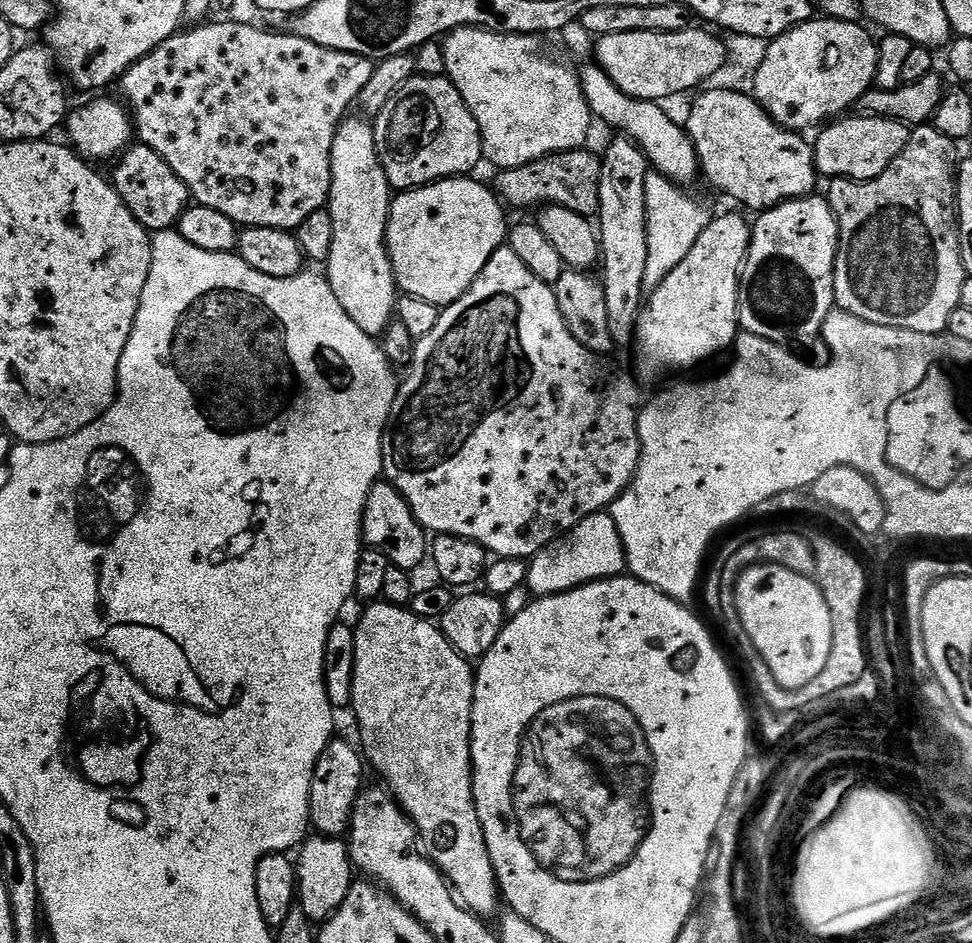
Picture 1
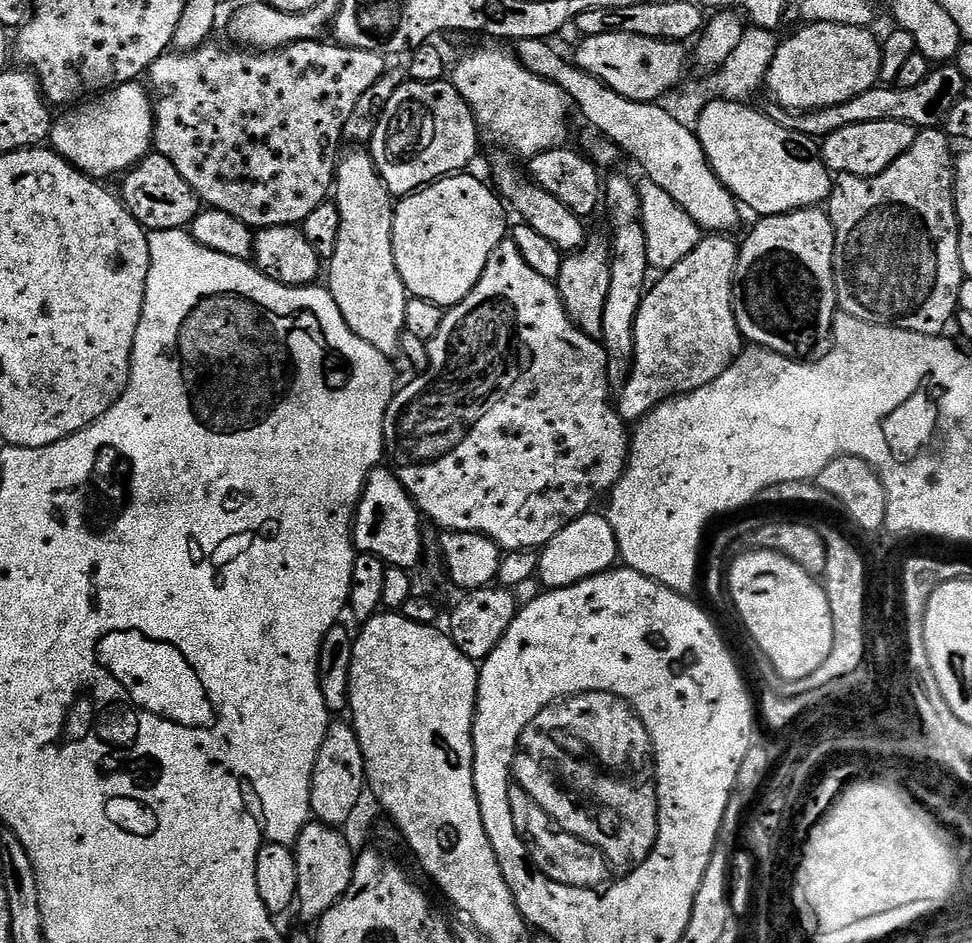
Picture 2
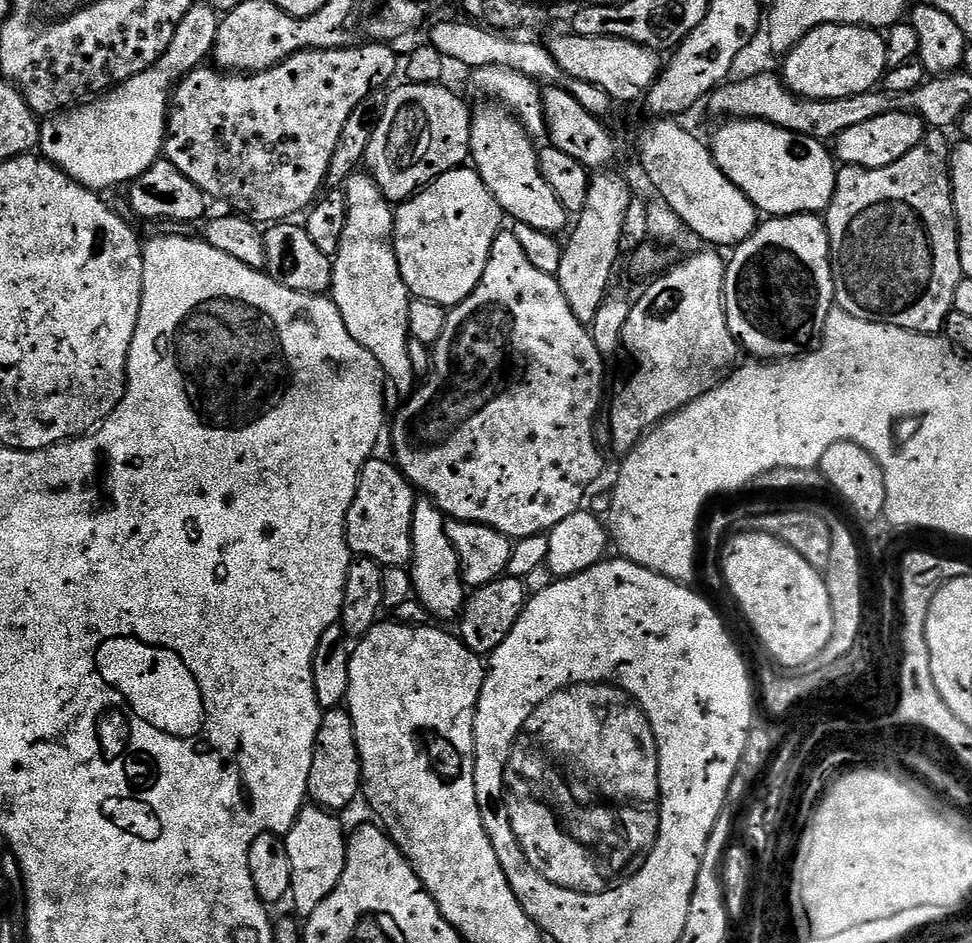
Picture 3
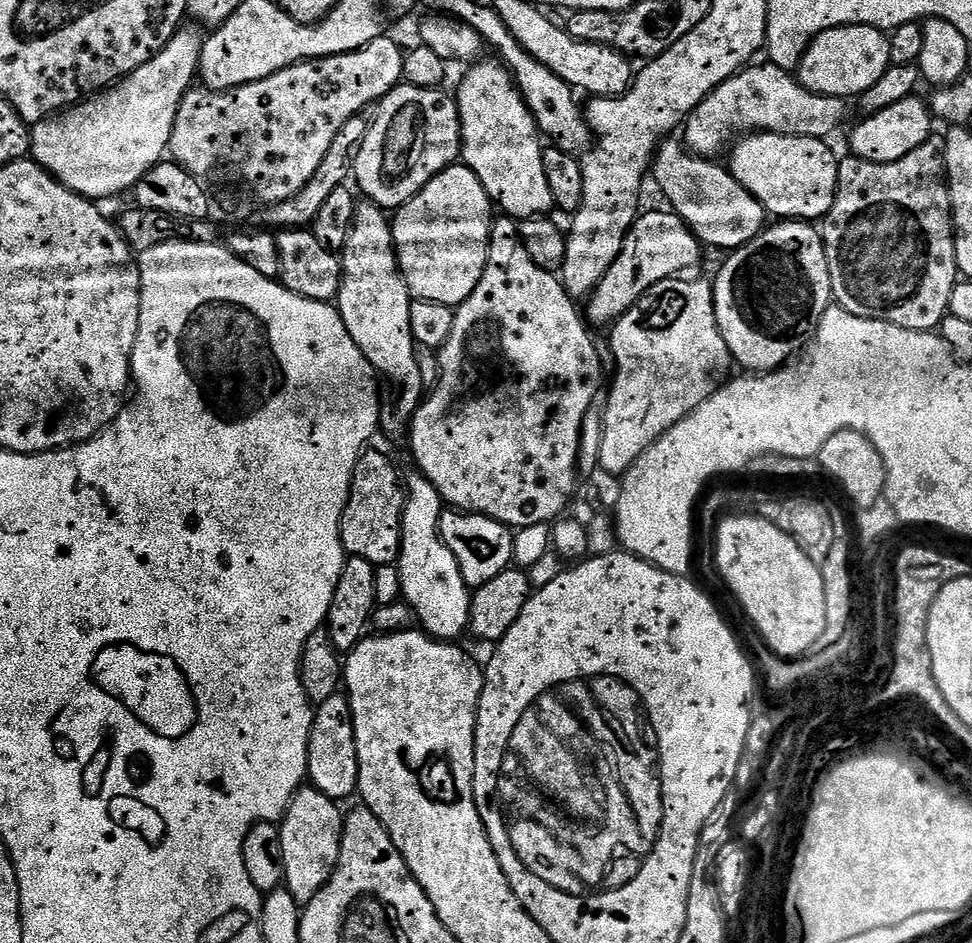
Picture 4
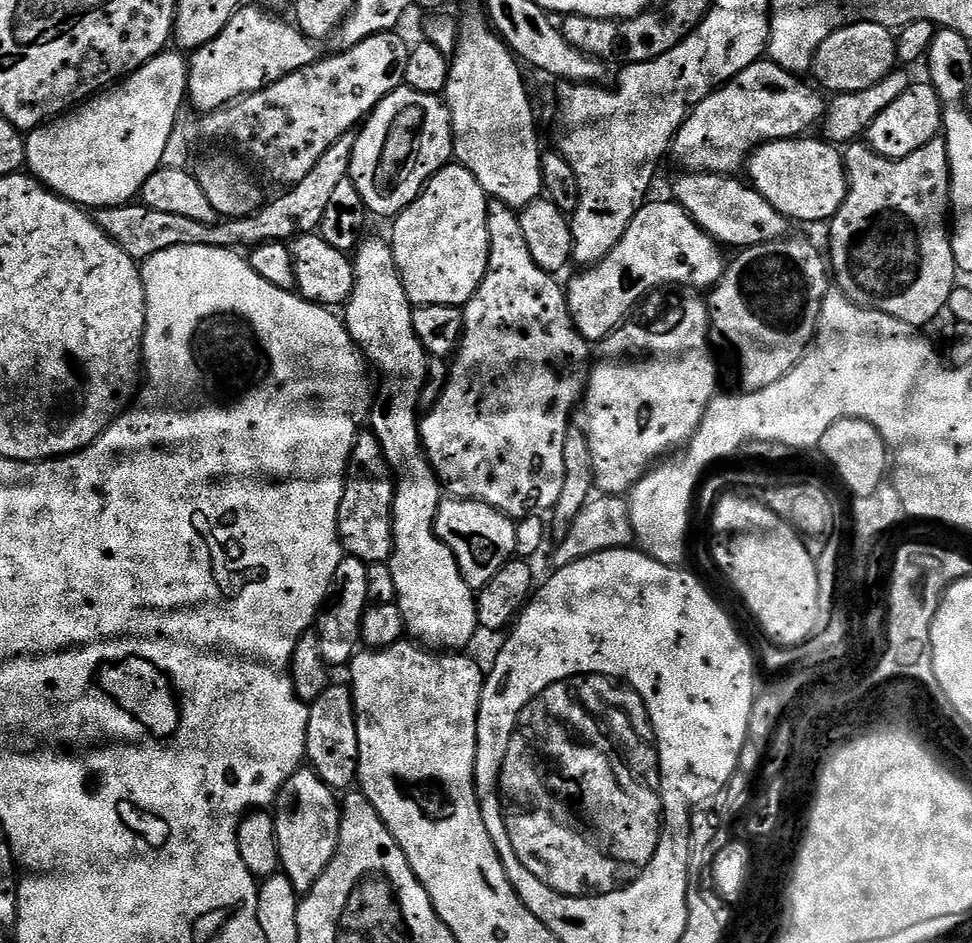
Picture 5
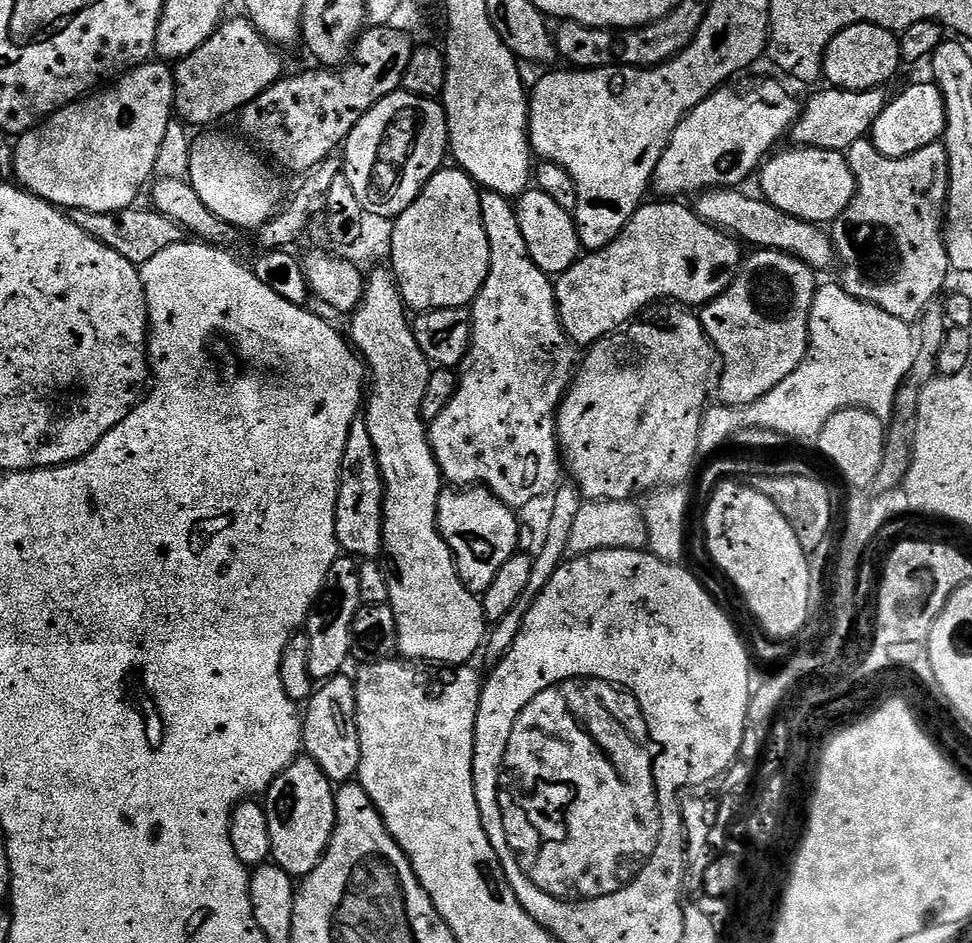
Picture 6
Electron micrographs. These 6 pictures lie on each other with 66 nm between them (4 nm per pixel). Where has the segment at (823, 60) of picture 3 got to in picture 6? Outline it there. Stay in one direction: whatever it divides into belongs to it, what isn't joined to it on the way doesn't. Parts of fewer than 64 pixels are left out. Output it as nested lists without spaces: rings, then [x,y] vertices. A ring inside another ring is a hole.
[[[862,23],[841,30],[824,51],[823,79],[842,90],[870,90],[885,87],[888,79],[902,67],[897,33],[882,26]]]

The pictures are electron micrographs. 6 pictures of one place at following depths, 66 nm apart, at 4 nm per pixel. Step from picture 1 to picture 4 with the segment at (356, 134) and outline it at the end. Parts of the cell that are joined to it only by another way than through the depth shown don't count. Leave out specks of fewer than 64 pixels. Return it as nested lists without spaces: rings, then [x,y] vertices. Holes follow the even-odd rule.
[[[371,202],[357,203],[352,229],[342,253],[338,307],[350,338],[354,338],[377,373],[385,381],[389,380],[382,392],[380,428],[392,436],[405,431],[426,392],[416,361],[416,339],[410,330],[412,301],[396,259],[389,213]]]

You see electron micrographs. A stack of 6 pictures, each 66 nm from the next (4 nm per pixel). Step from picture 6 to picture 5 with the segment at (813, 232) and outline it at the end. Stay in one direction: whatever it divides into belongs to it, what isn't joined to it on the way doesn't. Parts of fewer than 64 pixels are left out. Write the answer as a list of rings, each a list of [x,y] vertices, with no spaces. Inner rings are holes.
[[[694,172],[681,177],[672,188],[675,203],[683,206],[688,217],[717,244],[729,244],[732,250],[743,250],[771,240],[782,240],[789,235],[788,217],[774,210],[774,206],[770,206],[770,202],[766,202],[766,198],[743,179],[740,181],[736,180],[740,178],[728,174],[710,172]]]

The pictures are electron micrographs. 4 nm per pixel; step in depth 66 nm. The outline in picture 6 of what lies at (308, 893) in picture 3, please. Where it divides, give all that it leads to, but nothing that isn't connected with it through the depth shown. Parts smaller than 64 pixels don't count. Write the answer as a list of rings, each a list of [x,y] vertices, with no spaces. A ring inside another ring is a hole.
[[[307,754],[301,755],[293,764],[286,766],[284,773],[268,787],[266,807],[272,839],[271,859],[294,878],[309,876],[314,866],[322,862],[324,851],[327,850],[332,832],[336,828],[336,793],[332,781],[326,778],[318,762],[311,760]]]

